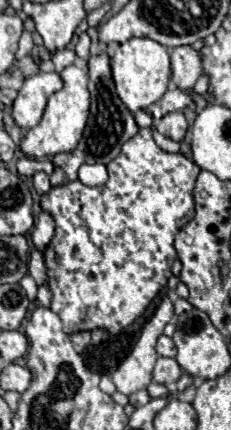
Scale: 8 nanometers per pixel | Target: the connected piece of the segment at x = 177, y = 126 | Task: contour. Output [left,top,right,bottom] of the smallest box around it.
[156,112,188,142]

